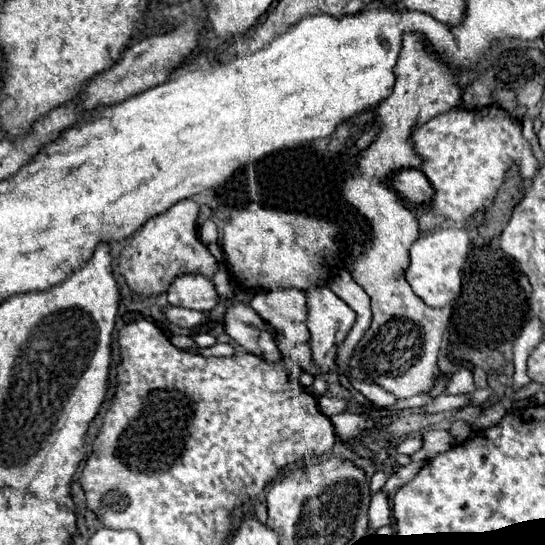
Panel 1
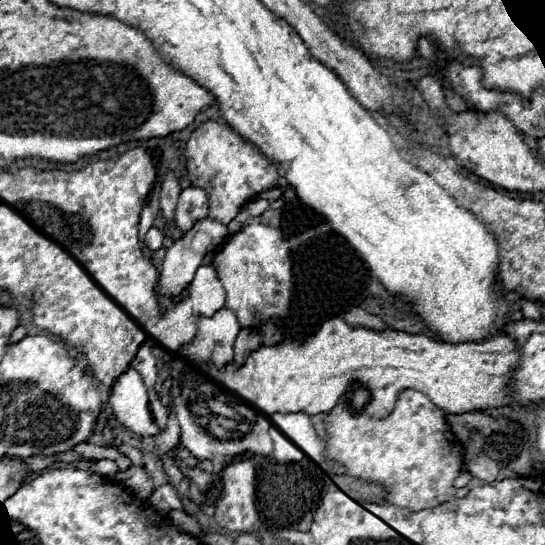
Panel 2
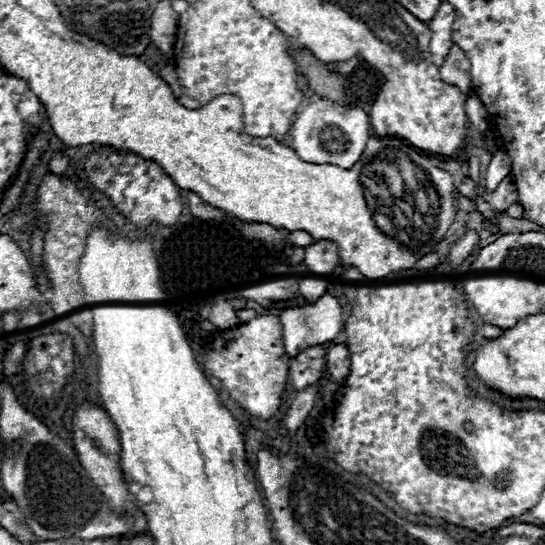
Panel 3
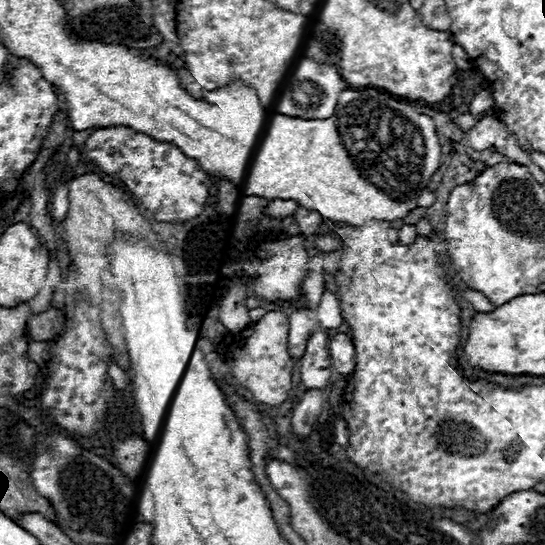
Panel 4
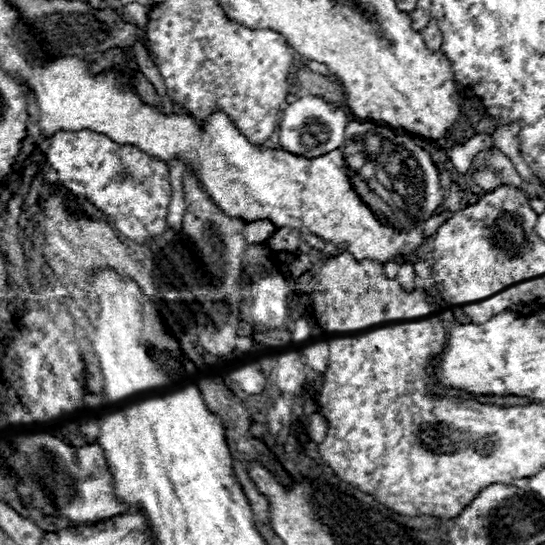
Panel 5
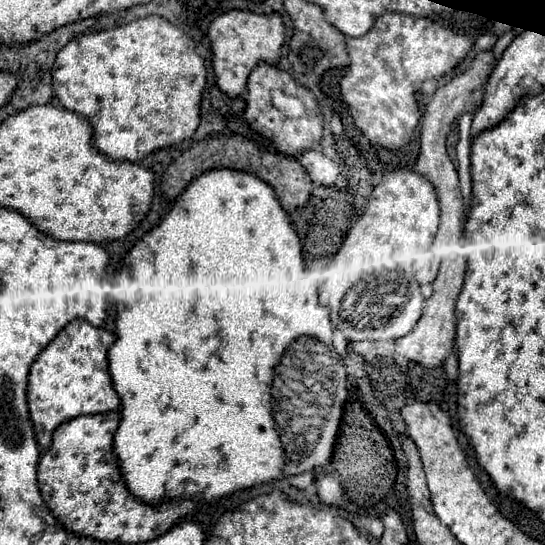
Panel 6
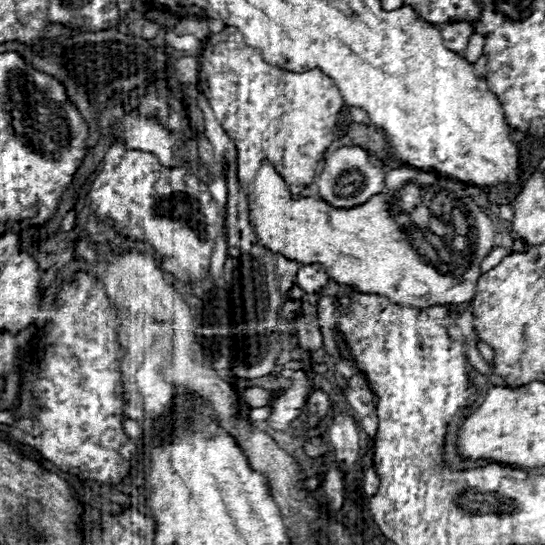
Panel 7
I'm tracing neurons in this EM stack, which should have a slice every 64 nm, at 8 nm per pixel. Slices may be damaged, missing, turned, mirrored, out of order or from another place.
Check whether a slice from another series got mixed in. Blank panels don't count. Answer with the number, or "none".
6

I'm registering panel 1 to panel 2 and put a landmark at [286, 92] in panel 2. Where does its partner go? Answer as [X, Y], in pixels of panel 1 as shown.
[103, 171]

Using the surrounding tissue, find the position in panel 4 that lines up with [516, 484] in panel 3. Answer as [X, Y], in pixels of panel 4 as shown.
[523, 458]

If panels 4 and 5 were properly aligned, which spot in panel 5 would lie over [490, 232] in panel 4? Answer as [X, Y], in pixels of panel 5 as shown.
[484, 264]

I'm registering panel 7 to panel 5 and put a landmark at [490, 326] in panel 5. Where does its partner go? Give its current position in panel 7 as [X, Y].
[527, 388]

